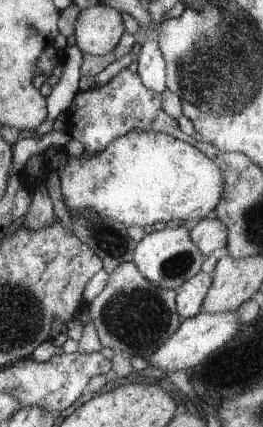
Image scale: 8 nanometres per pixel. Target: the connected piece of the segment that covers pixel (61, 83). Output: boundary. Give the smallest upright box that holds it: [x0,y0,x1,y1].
[35,45,85,138]

